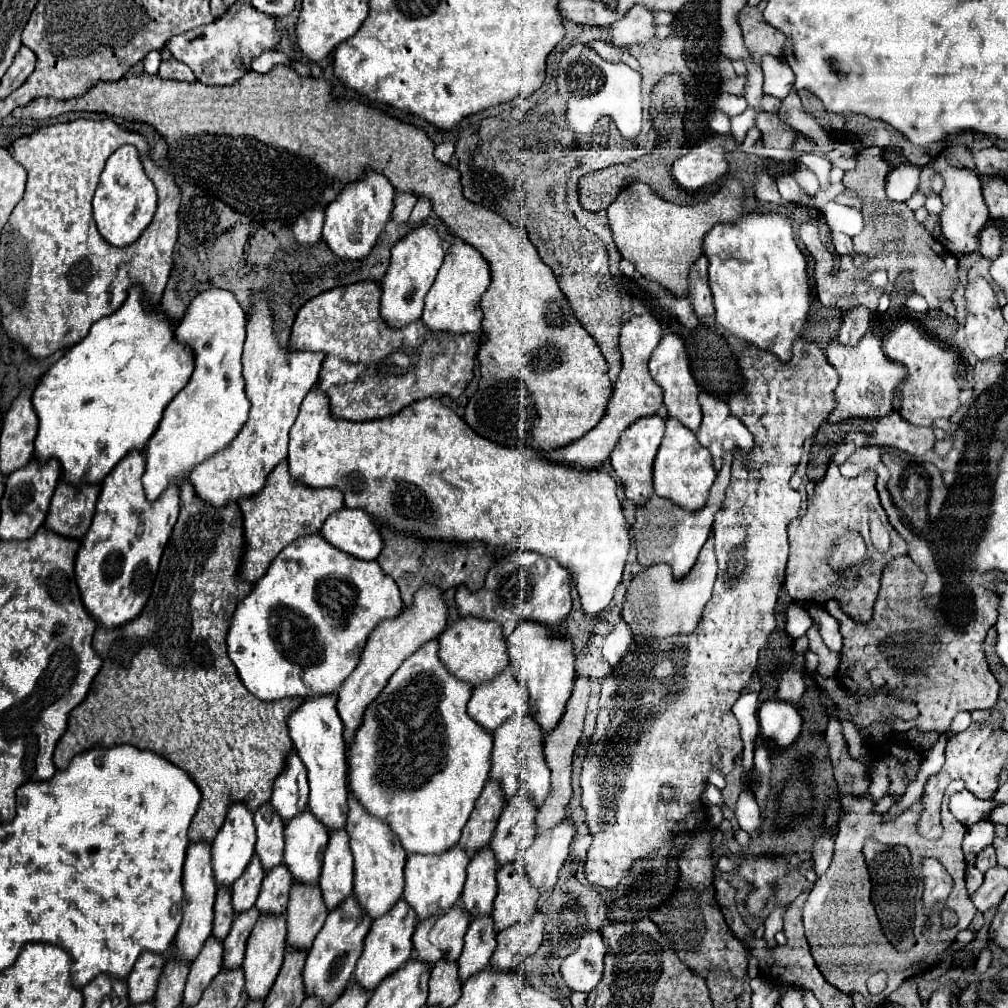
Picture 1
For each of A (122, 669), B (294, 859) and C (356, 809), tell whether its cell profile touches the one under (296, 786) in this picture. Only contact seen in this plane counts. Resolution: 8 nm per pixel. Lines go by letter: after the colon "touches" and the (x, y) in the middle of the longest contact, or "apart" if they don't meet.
A: touches (279, 775)
B: touches (296, 816)
C: apart

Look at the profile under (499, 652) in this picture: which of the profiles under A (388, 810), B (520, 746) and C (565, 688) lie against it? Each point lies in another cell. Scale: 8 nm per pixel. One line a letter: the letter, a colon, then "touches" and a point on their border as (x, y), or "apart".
A: touches (447, 669)
B: apart
C: touches (507, 653)

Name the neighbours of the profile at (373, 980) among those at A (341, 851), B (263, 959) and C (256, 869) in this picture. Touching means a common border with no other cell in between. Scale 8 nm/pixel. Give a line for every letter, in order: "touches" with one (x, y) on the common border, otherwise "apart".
A: apart
B: apart
C: apart

